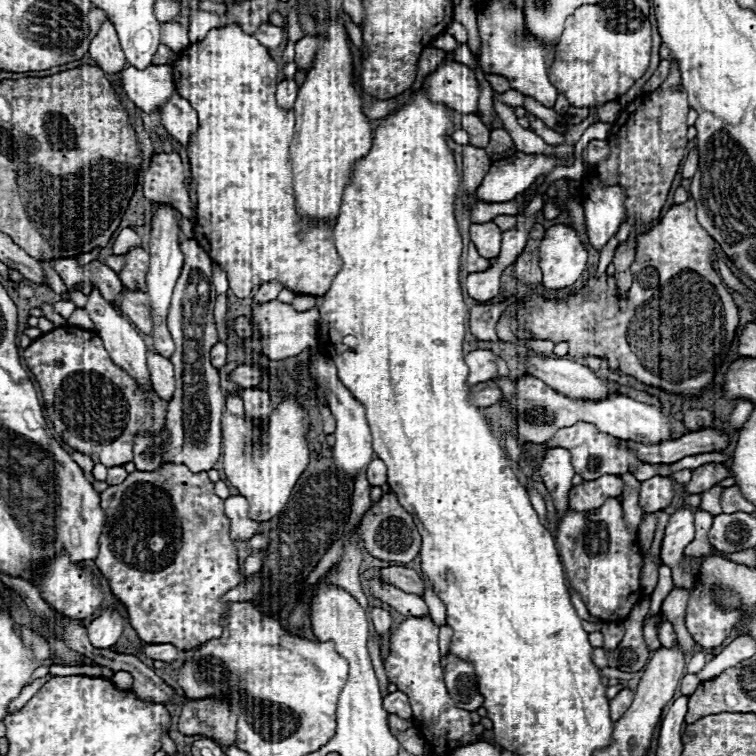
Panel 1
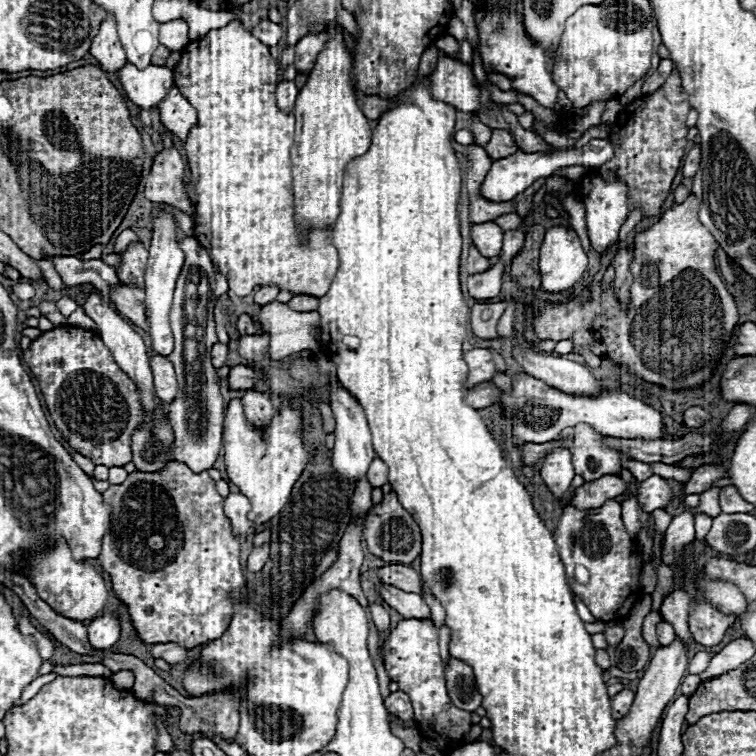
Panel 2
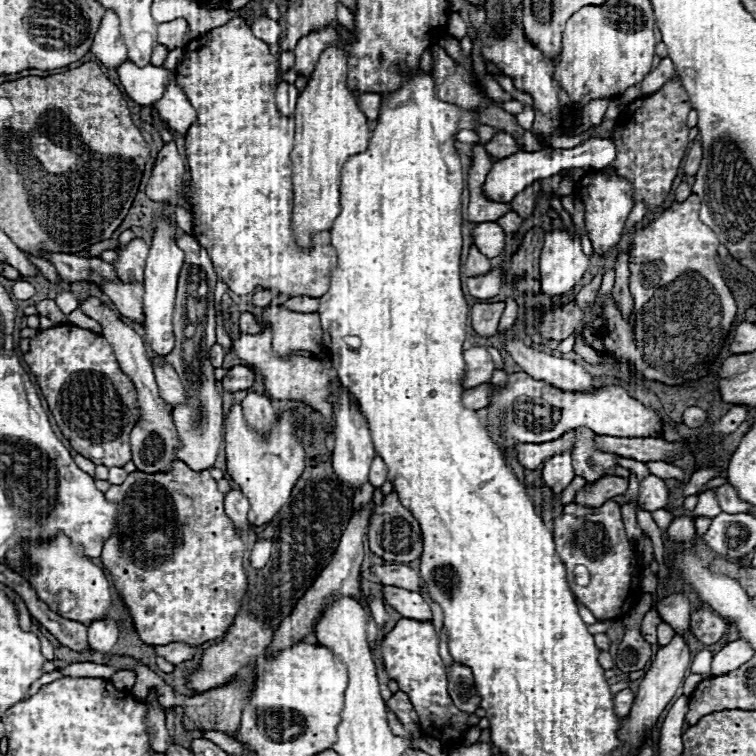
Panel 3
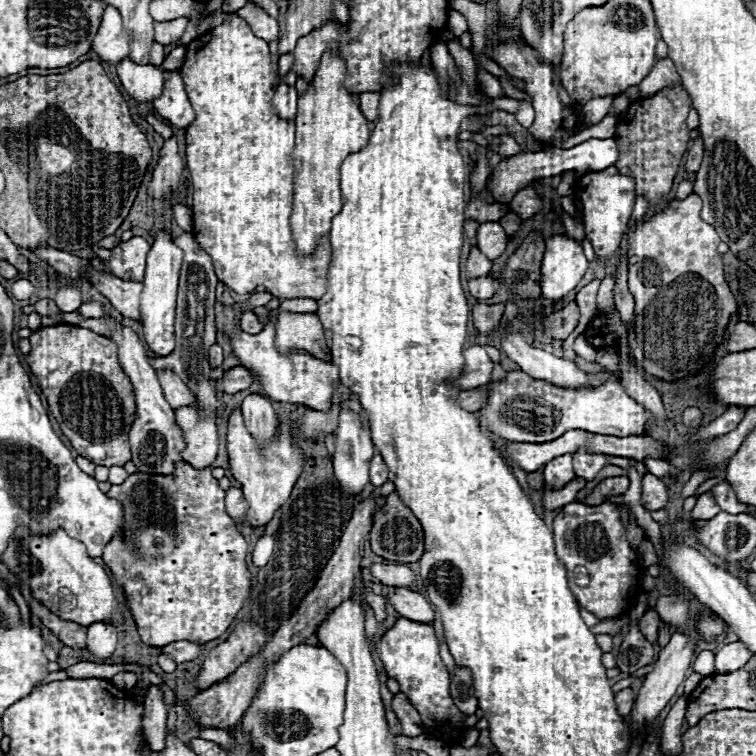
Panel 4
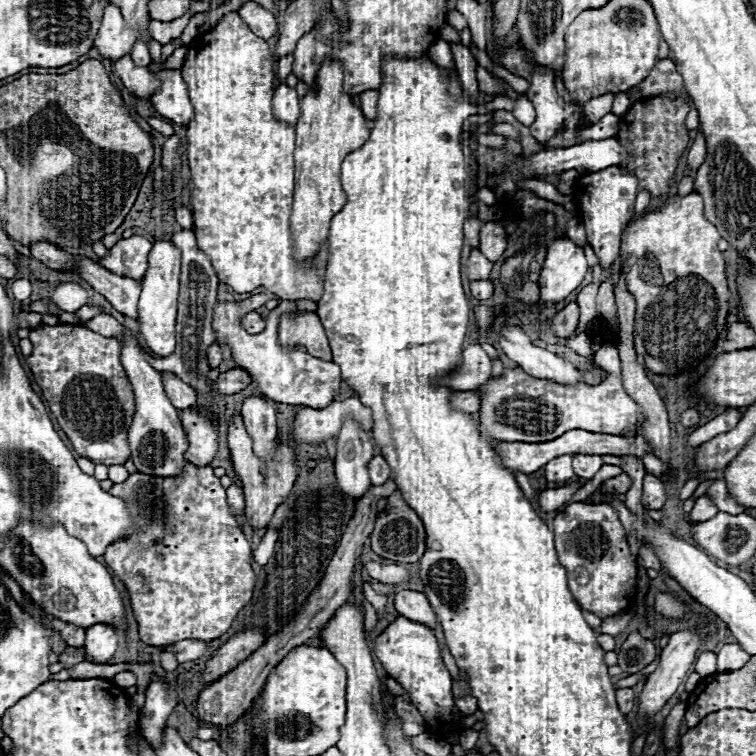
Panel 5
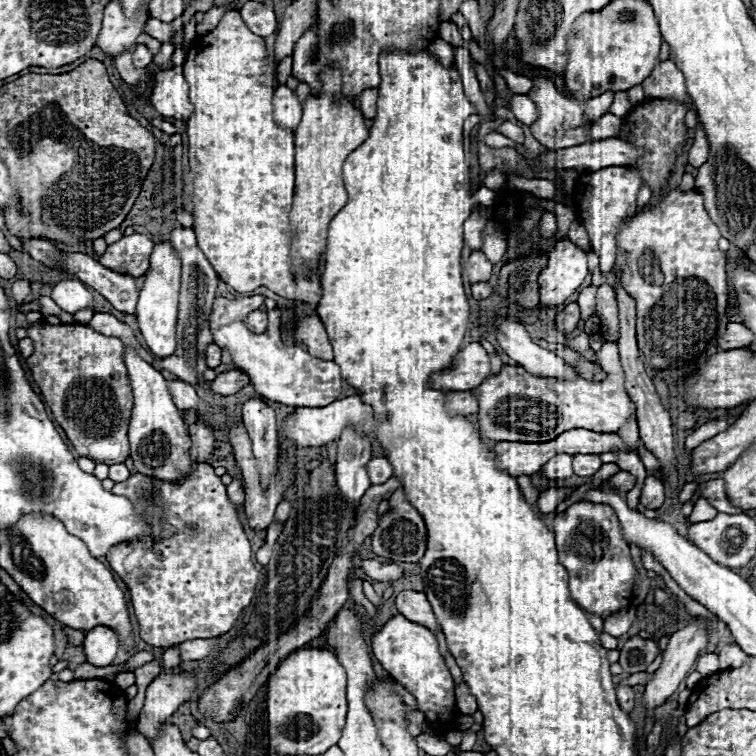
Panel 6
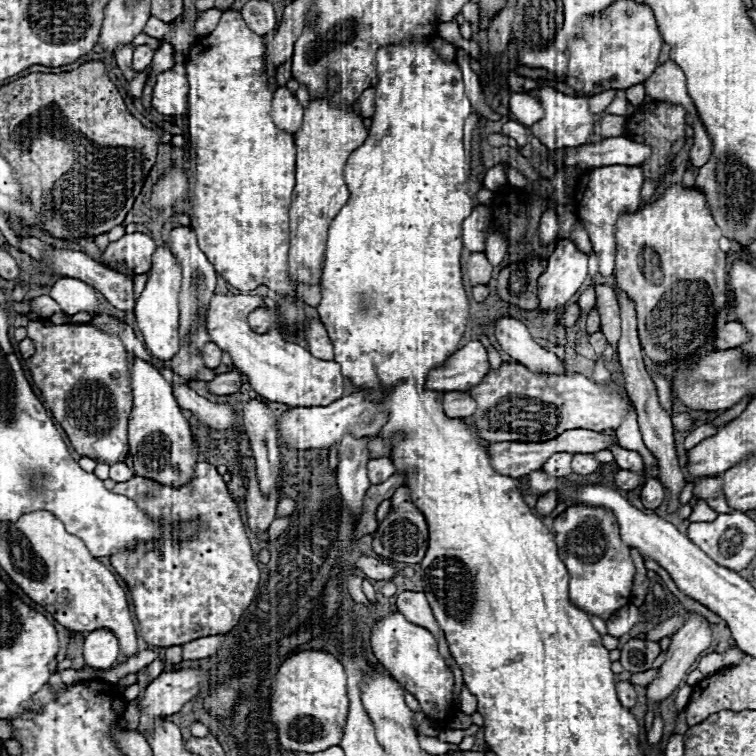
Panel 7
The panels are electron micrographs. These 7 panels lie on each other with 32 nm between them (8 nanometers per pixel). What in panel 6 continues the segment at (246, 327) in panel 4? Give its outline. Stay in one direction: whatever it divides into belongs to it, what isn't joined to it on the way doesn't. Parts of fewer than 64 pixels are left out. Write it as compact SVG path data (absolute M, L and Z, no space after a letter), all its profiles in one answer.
M262 310L250 312L248 318L246 318L246 326L248 326L252 332L256 332L256 334L266 332L266 328L268 328L268 312L262 312Z

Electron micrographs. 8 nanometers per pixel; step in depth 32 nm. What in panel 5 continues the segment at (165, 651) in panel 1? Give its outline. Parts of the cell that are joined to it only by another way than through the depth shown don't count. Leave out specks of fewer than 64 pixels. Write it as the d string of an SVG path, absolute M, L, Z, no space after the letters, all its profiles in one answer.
M184 640L184 642L176 642L172 646L166 646L166 650L176 652L178 662L188 662L188 660L198 660L198 658L206 656L206 652L210 652L210 642Z

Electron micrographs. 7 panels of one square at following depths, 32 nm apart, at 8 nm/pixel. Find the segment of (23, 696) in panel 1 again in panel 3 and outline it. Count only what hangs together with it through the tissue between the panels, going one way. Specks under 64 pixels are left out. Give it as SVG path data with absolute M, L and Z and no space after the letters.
M56 670L56 672L50 672L50 674L44 674L40 680L36 680L36 682L32 684L32 688L28 690L26 698L28 698L28 696L32 696L40 686L44 686L44 684L48 684L48 682L54 682L54 680L58 680L58 678L64 678L64 674L62 674L62 672L58 672L58 670Z

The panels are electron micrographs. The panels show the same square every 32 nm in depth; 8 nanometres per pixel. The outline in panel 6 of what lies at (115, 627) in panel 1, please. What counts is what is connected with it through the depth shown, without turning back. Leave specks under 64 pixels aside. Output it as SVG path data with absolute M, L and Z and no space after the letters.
M98 626L94 630L86 632L84 640L84 654L86 662L92 666L110 666L118 652L118 636L108 630L106 626Z

